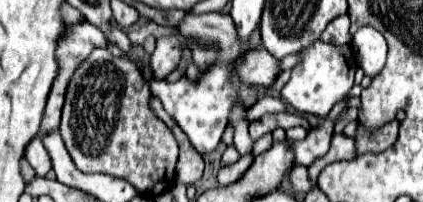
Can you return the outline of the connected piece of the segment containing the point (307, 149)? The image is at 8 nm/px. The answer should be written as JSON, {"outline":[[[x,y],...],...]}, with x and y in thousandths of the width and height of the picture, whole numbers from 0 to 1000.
{"outline":[[[839,416],[835,446],[830,446],[806,505],[792,515],[759,624],[740,634],[740,644],[726,663],[721,693],[712,693],[712,703],[688,703],[688,743],[693,743],[693,762],[697,762],[697,802],[702,802],[702,812],[730,822],[745,782],[764,772],[764,762],[778,743],[778,693],[783,693],[790,658],[792,594],[811,540],[818,535],[820,490],[827,480],[849,480],[853,455],[856,431]]]}

